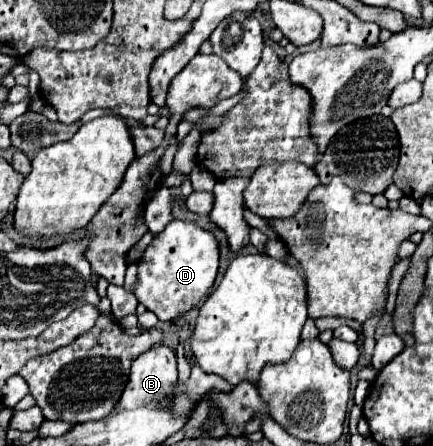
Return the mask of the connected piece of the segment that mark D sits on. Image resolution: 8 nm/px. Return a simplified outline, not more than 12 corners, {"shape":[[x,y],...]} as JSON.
{"shape":[[174,219],[138,261],[134,295],[160,321],[196,307],[220,245]]}

